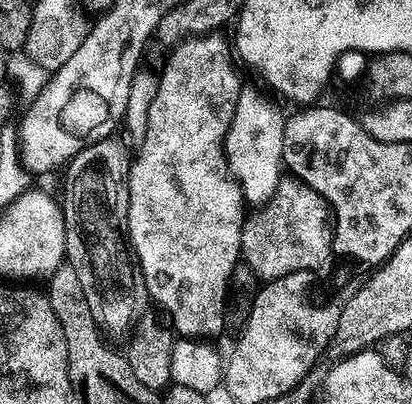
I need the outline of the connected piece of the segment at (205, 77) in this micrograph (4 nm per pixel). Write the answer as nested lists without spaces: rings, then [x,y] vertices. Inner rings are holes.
[[[206,34],[193,36],[172,49],[173,52],[165,60],[165,69],[159,72],[155,102],[151,102],[151,110],[147,114],[147,134],[143,138],[139,151],[129,165],[129,243],[133,246],[133,253],[143,270],[144,291],[148,292],[152,303],[157,304],[170,316],[172,327],[185,338],[213,338],[216,332],[227,328],[225,305],[229,291],[229,279],[233,268],[241,260],[241,228],[247,219],[244,212],[245,204],[241,195],[241,187],[229,175],[229,167],[225,161],[225,135],[231,126],[231,118],[235,114],[235,106],[239,102],[239,94],[243,81],[233,70],[234,59],[231,57],[231,48],[221,34]]]

